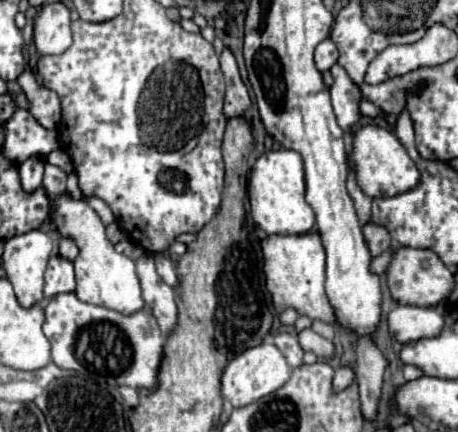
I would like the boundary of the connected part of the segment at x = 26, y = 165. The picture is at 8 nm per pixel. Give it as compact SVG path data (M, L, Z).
M40 154L30 156L20 164L20 178L22 178L22 188L26 192L32 192L42 186L42 172L44 172L44 160Z

